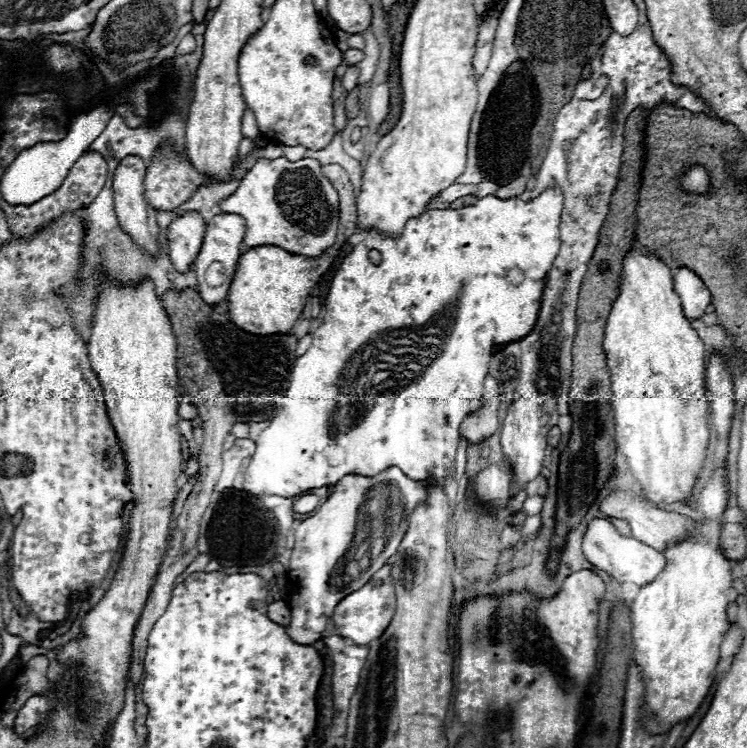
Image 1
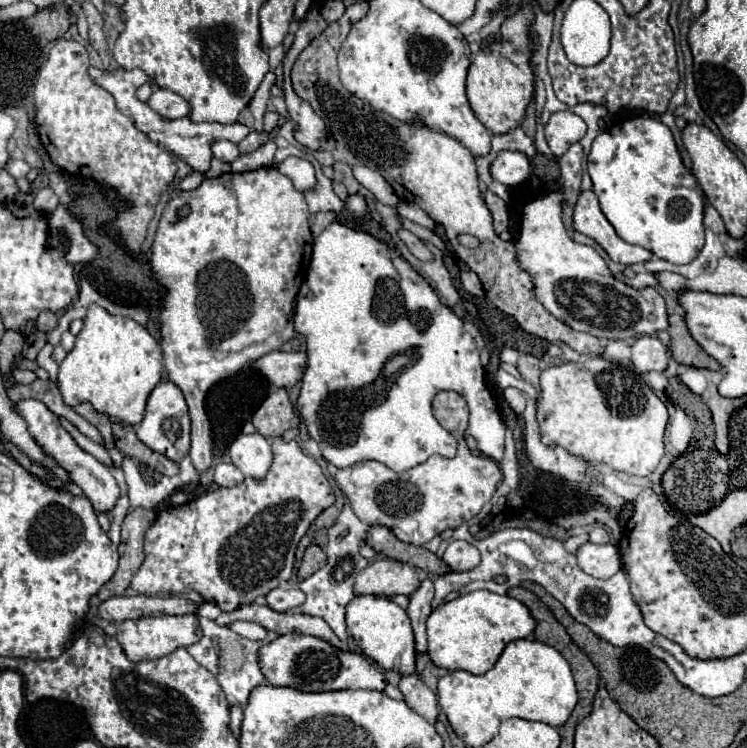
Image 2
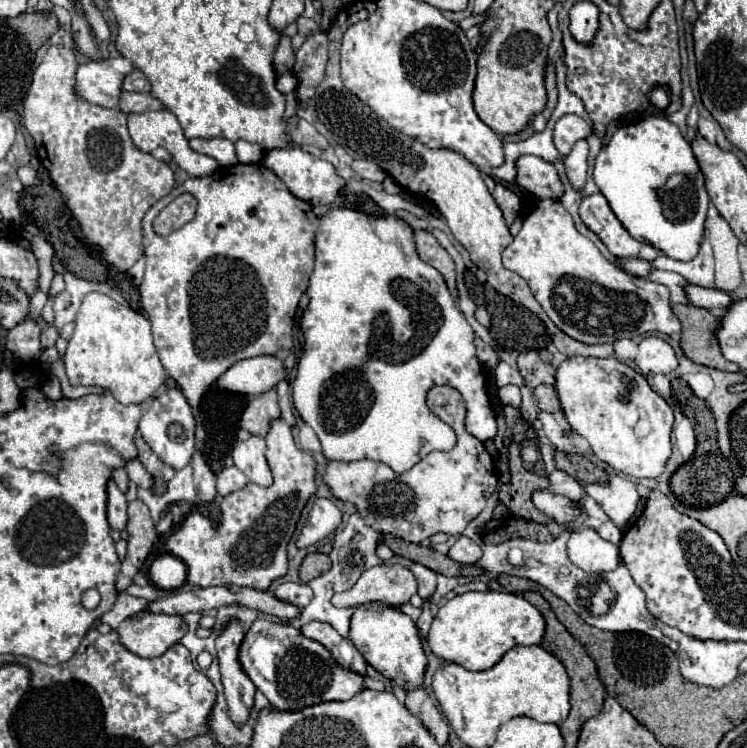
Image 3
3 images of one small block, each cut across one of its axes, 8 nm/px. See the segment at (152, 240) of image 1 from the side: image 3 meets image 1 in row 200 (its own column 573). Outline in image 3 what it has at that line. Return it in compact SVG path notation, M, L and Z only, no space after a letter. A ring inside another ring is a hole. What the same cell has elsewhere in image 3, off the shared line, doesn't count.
M566 114L556 122L554 144L556 144L558 152L566 156L578 140L588 138L590 134L592 134L592 126L586 120L582 120L580 116L574 116L574 114Z

